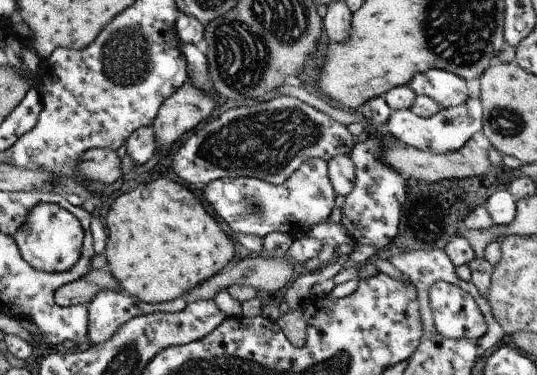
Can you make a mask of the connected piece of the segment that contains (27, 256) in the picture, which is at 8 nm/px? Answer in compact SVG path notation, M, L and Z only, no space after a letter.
M38 203L38 211L30 213L28 227L21 227L16 233L17 246L22 259L30 267L48 273L64 273L76 266L84 249L85 230L81 220L60 205Z

